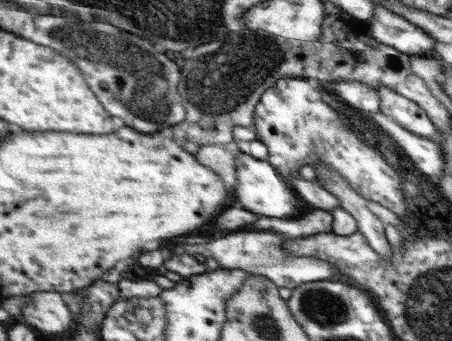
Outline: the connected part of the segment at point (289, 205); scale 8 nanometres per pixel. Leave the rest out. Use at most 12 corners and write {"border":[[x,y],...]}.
{"border":[[239,154],[237,198],[247,210],[289,219],[301,200],[269,161]]}

